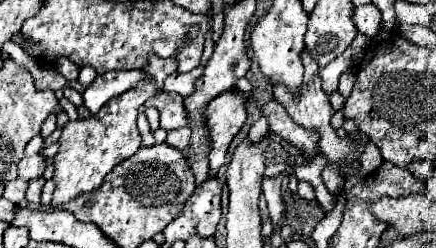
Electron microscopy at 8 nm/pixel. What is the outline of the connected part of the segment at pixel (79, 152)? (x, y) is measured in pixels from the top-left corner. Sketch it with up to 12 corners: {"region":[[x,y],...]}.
{"region":[[153,56],[141,82],[69,120],[53,156],[51,208],[97,190],[141,148],[139,106],[177,70]]}

